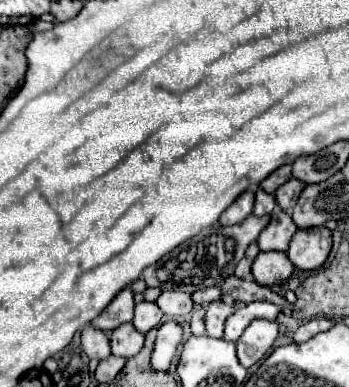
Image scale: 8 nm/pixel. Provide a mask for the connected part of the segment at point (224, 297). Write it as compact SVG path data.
M227 277L221 285L221 297L209 303L209 309L205 315L207 335L221 339L225 319L231 313L235 313L237 307L245 307L251 299L263 299L261 293L275 293L275 291L271 291L271 287L263 287L255 283L253 279Z

